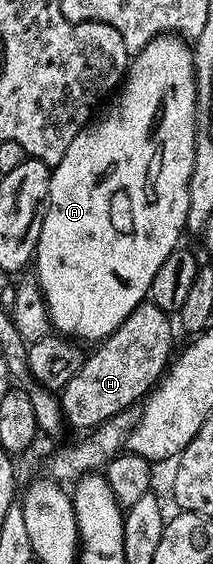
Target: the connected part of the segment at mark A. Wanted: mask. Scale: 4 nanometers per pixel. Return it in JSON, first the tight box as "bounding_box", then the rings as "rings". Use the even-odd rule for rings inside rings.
{"bounding_box":[33,34,197,341],"rings":[[[174,34],[159,35],[145,49],[141,49],[130,60],[129,74],[118,88],[119,100],[115,103],[115,115],[107,115],[104,119],[92,121],[83,128],[77,137],[65,149],[65,157],[54,167],[51,173],[51,184],[47,194],[47,212],[43,214],[41,237],[37,241],[33,272],[39,282],[45,302],[50,308],[50,326],[58,334],[70,337],[75,341],[95,339],[102,341],[116,331],[137,309],[140,303],[148,298],[153,277],[157,277],[157,269],[180,246],[182,235],[185,235],[187,214],[189,213],[189,181],[193,177],[193,161],[195,160],[195,114],[197,113],[197,85],[195,84],[195,53],[188,40]]]}

